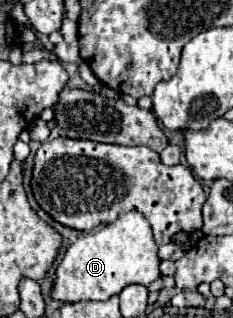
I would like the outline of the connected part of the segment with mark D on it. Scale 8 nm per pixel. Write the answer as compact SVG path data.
M127 212L115 222L81 236L67 248L63 262L57 268L55 286L51 298L63 302L79 300L107 300L119 294L129 284L149 286L161 276L159 272L157 244L153 240L151 226L141 212Z

